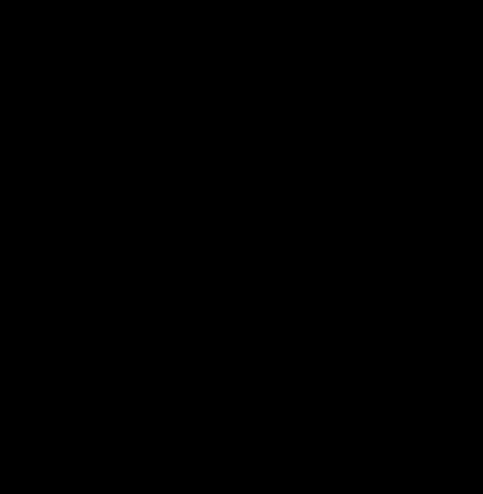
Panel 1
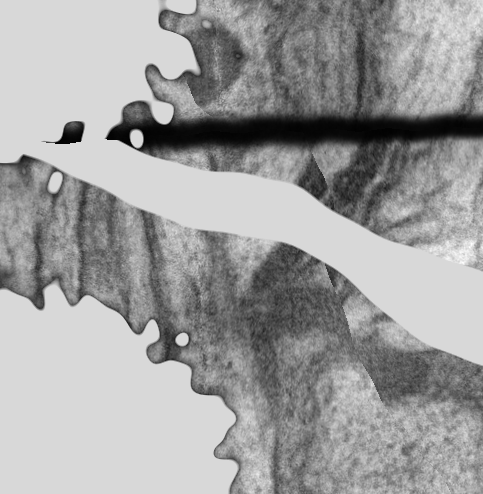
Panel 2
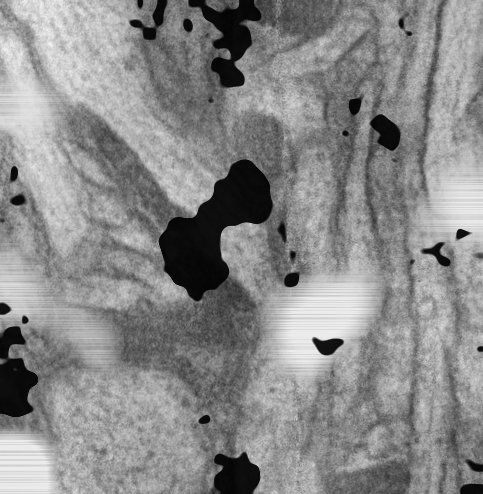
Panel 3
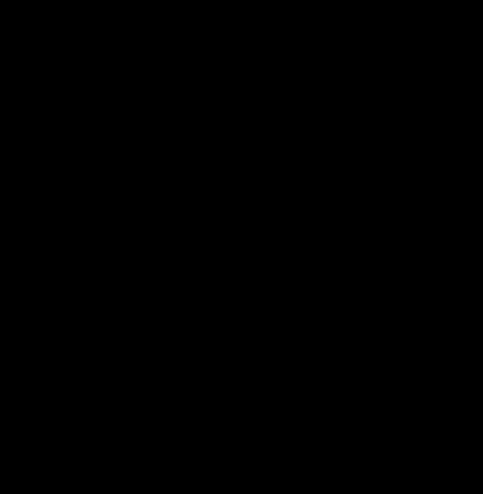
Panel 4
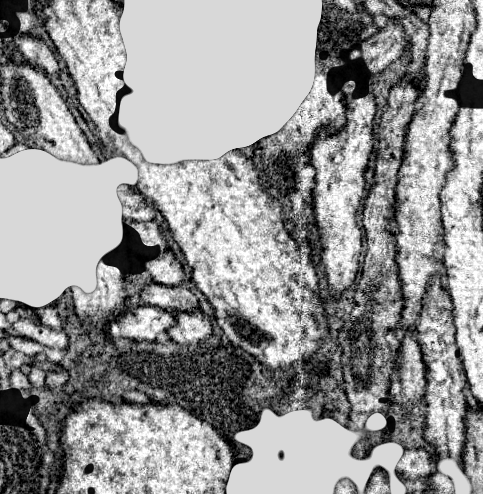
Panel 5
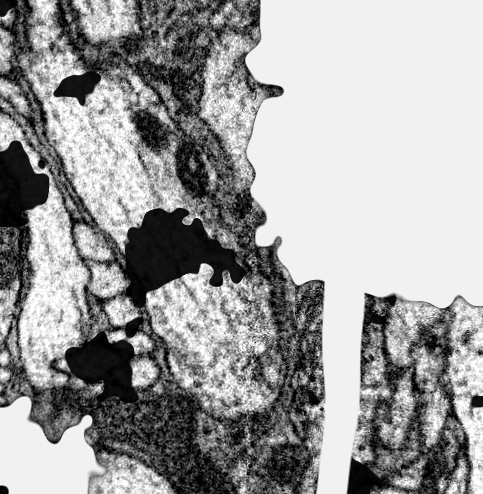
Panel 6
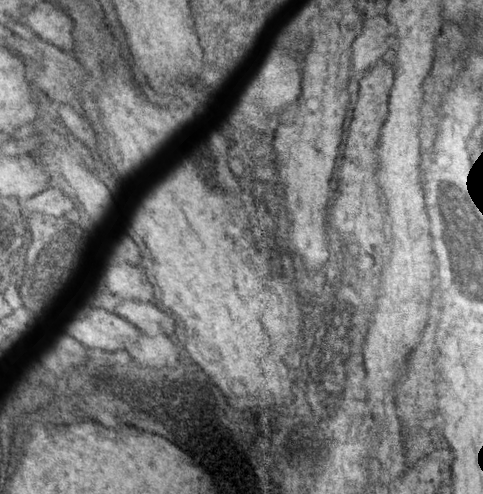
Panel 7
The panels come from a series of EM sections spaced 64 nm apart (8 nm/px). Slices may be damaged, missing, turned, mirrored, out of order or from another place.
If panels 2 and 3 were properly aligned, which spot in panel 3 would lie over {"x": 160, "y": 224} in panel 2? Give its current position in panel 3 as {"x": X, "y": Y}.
{"x": 322, "y": 218}

